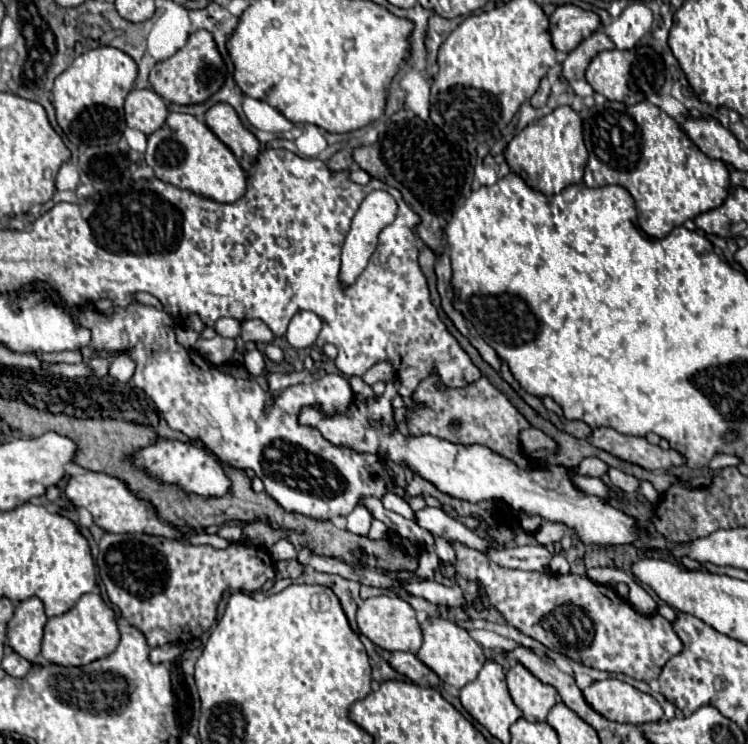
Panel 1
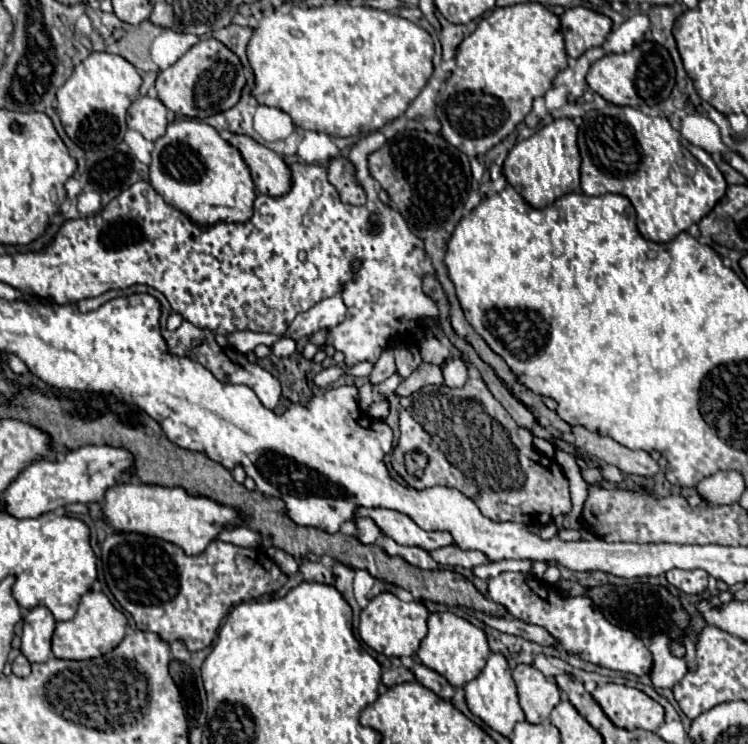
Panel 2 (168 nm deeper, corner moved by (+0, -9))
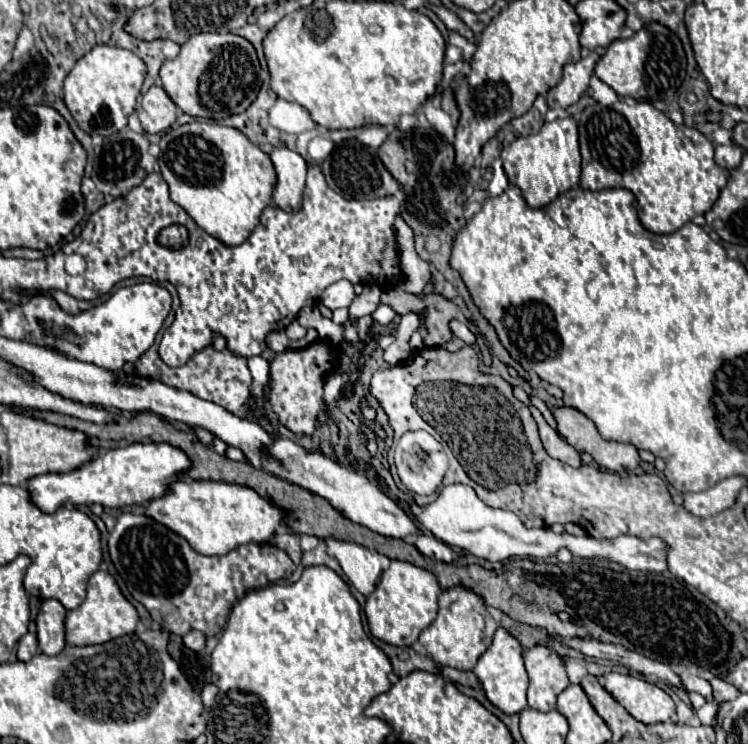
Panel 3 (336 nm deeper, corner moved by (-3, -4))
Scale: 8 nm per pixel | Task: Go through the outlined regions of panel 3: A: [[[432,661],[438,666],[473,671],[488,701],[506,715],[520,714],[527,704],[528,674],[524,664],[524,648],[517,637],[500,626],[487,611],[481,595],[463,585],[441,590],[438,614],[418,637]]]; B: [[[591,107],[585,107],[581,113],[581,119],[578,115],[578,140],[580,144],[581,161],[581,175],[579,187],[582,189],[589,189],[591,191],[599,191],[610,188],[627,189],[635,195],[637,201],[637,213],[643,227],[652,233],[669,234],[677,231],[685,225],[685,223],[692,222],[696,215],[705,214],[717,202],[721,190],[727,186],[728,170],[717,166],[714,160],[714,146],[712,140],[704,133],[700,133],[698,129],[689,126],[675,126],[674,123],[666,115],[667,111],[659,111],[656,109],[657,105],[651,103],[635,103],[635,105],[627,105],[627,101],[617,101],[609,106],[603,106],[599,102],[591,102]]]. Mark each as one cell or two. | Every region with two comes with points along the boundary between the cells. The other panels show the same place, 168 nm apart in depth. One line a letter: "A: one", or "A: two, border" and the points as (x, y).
A: two, border (499, 625), (494, 630), (492, 641), (478, 657), (472, 670)
B: one

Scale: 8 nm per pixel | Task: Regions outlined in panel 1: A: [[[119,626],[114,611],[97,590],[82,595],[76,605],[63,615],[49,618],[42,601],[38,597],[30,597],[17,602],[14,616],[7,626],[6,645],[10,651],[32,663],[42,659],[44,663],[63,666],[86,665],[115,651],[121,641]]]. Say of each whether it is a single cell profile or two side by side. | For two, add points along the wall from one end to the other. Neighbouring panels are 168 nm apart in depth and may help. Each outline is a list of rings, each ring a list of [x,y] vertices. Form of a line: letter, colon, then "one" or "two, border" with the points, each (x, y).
A: two, border (48, 618), (43, 627), (40, 658)

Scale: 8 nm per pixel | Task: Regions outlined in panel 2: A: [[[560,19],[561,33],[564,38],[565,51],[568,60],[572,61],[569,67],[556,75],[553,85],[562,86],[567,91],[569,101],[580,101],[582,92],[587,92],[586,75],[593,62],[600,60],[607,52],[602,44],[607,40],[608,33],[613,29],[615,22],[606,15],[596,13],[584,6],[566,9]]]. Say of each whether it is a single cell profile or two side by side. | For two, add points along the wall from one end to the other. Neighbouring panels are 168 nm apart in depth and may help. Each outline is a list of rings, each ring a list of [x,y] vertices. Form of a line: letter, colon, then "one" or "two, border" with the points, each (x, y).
A: two, border (600, 47), (598, 45), (589, 47), (571, 60)

